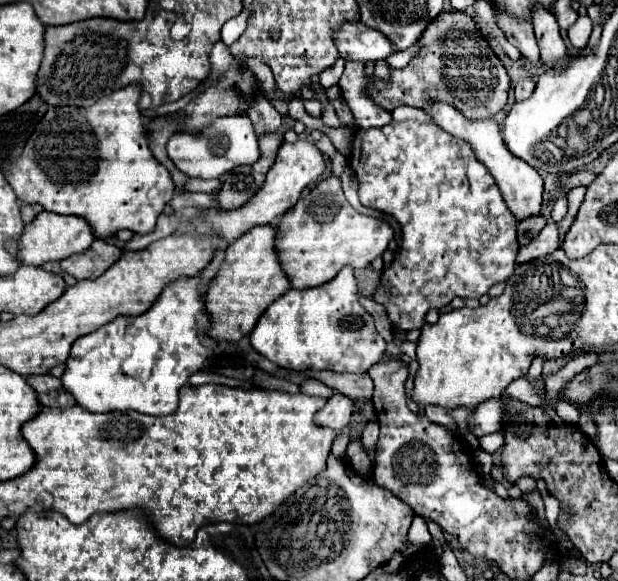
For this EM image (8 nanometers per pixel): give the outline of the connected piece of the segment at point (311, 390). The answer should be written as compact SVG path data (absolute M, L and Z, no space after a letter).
M307 380L307 382L301 384L301 392L311 394L311 396L321 396L321 398L331 398L335 390L329 388L329 386L325 386L325 384L319 382L319 380Z

